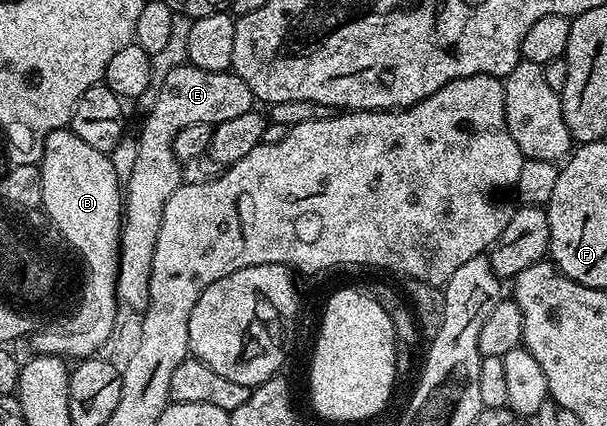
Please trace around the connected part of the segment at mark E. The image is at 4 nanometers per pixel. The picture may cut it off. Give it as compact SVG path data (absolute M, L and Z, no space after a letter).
M191 64L166 72L166 80L156 90L154 104L147 107L144 127L136 138L138 157L126 180L122 194L122 229L120 231L120 275L116 281L116 297L130 309L143 312L150 300L150 274L154 260L154 244L162 224L162 212L170 196L182 185L182 164L174 156L174 138L190 124L215 124L234 120L242 112L253 109L250 84L232 70L210 72Z

